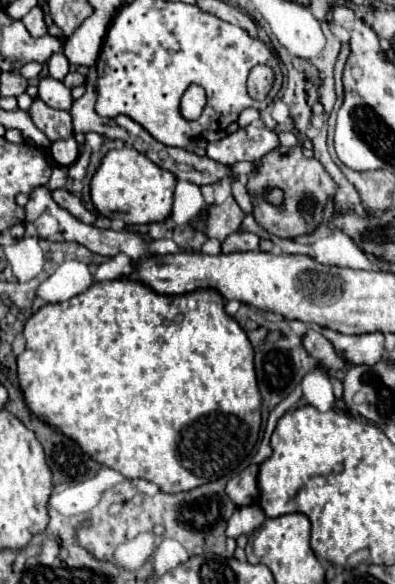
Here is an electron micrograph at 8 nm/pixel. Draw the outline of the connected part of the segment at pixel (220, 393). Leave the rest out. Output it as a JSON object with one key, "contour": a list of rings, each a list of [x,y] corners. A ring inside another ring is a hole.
{"contour":[[[113,279],[103,283],[93,283],[85,293],[75,295],[69,301],[55,303],[55,305],[43,305],[27,323],[23,331],[27,339],[25,351],[17,357],[19,367],[19,385],[25,395],[27,407],[45,423],[59,429],[67,437],[79,443],[79,447],[97,463],[121,471],[127,479],[147,479],[155,485],[159,485],[165,493],[181,493],[191,491],[199,485],[217,481],[235,467],[245,461],[257,443],[259,427],[261,427],[261,395],[257,387],[255,377],[255,363],[253,363],[253,347],[247,339],[247,333],[237,325],[237,321],[225,313],[225,301],[219,295],[219,291],[211,289],[199,289],[183,295],[159,295],[145,283],[139,283],[135,279]],[[177,315],[183,315],[181,323],[175,323],[173,319]]]}

